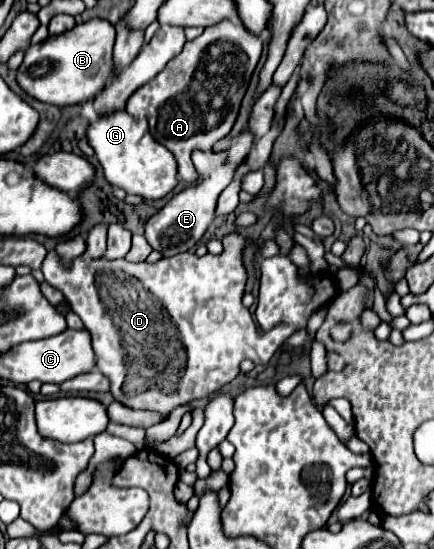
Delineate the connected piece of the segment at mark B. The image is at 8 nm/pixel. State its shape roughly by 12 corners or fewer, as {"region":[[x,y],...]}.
{"region":[[95,17],[31,45],[17,81],[43,103],[91,101],[115,77]]}

